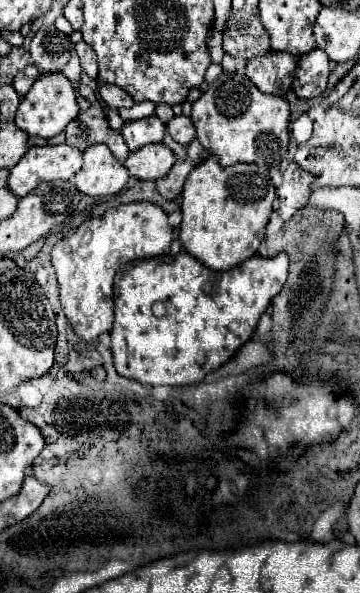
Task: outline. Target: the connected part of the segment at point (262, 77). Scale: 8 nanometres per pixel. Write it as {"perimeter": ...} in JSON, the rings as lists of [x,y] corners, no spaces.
{"perimeter":[[[268,52],[266,56],[254,56],[248,60],[246,76],[264,94],[286,96],[292,86],[296,60],[288,52]]]}

